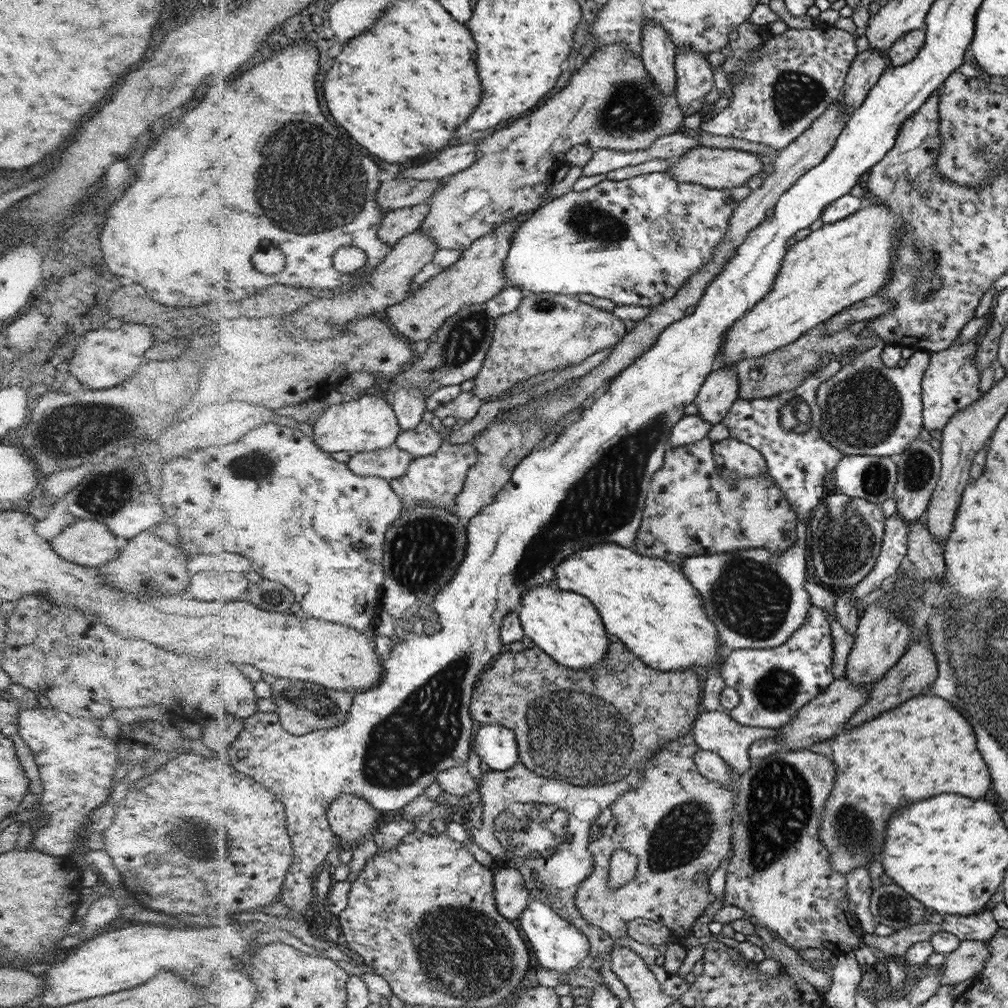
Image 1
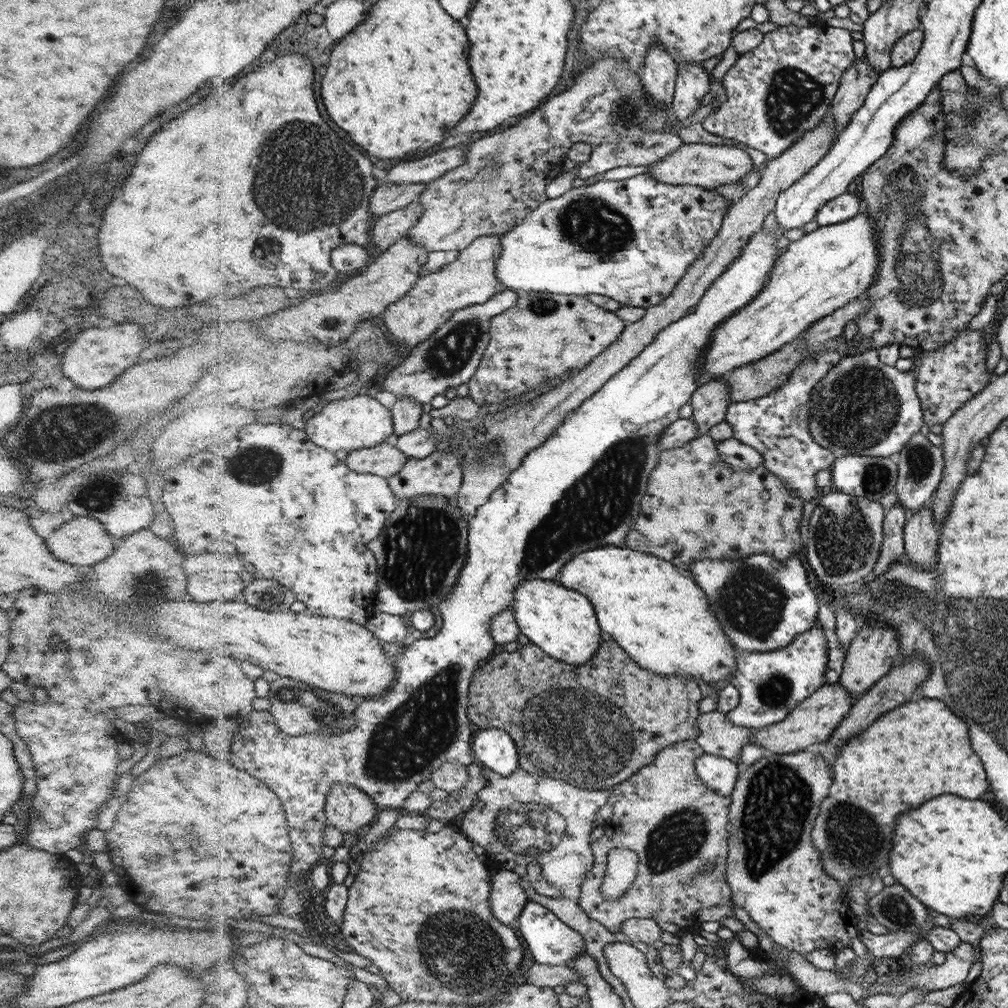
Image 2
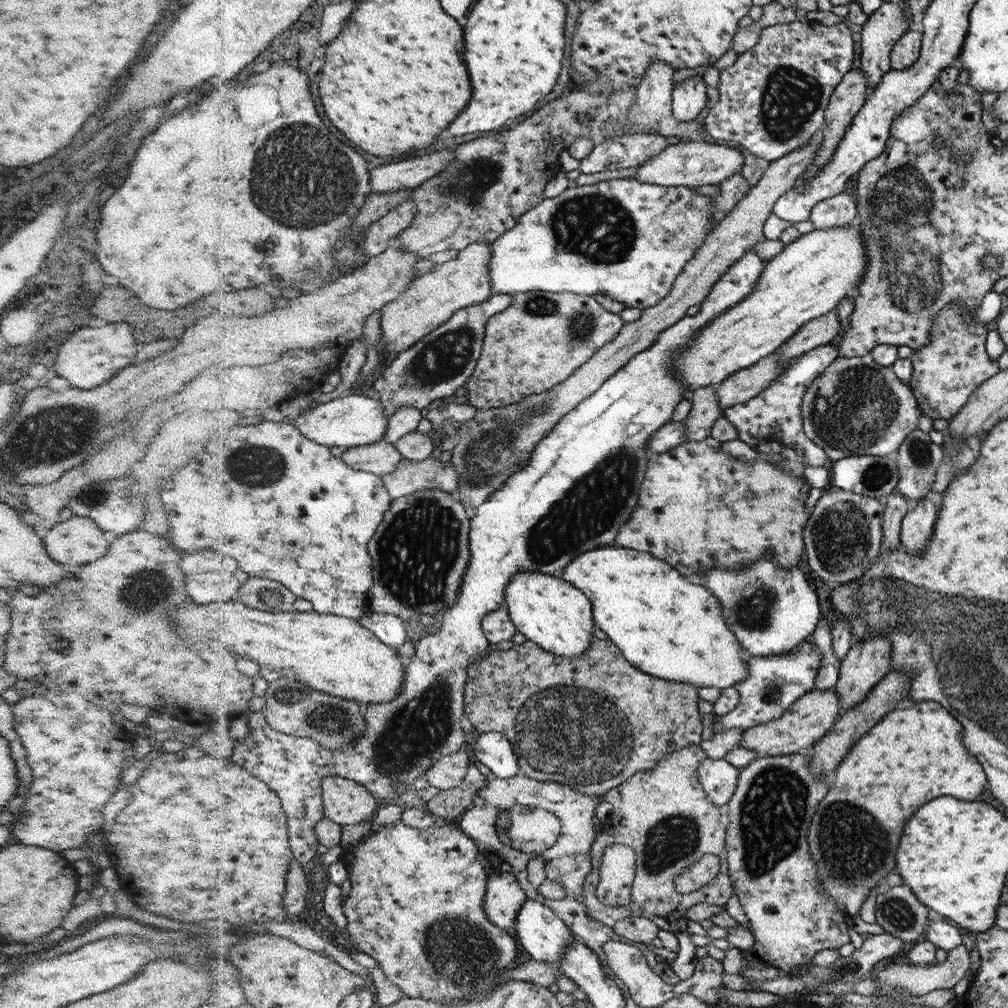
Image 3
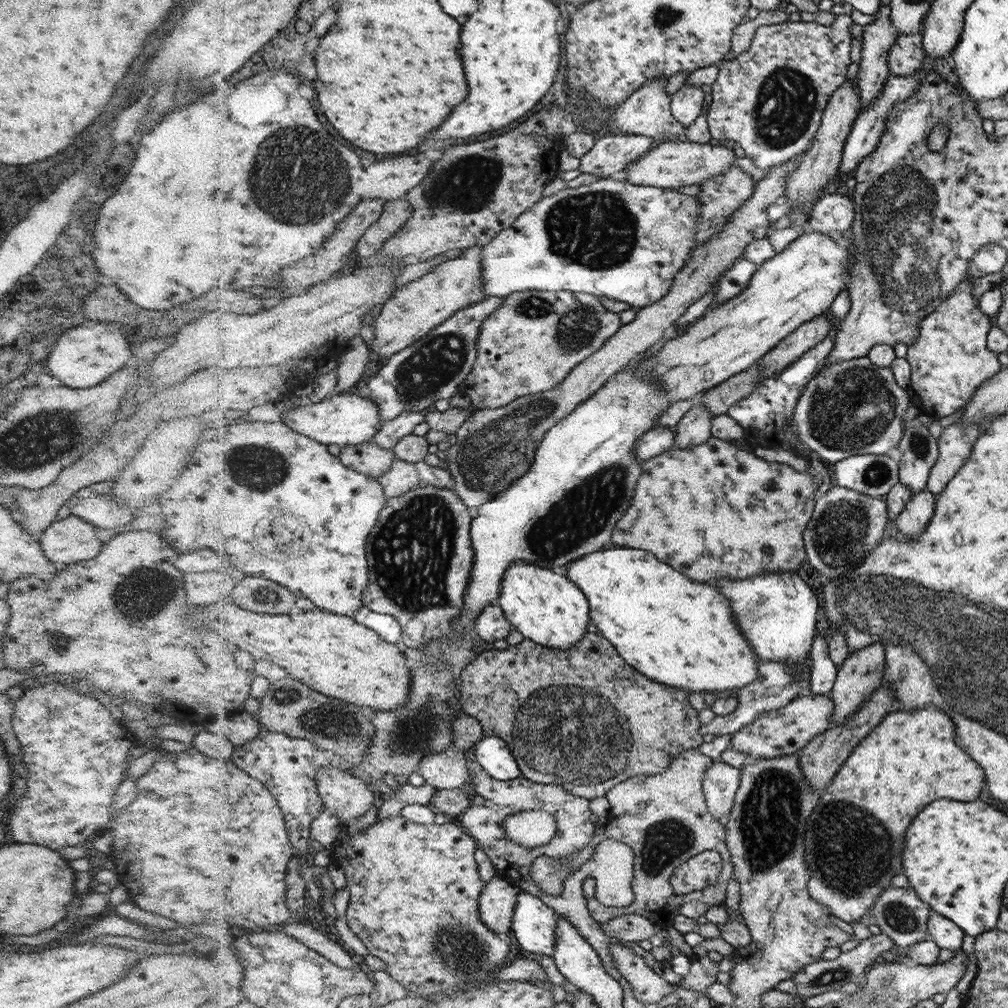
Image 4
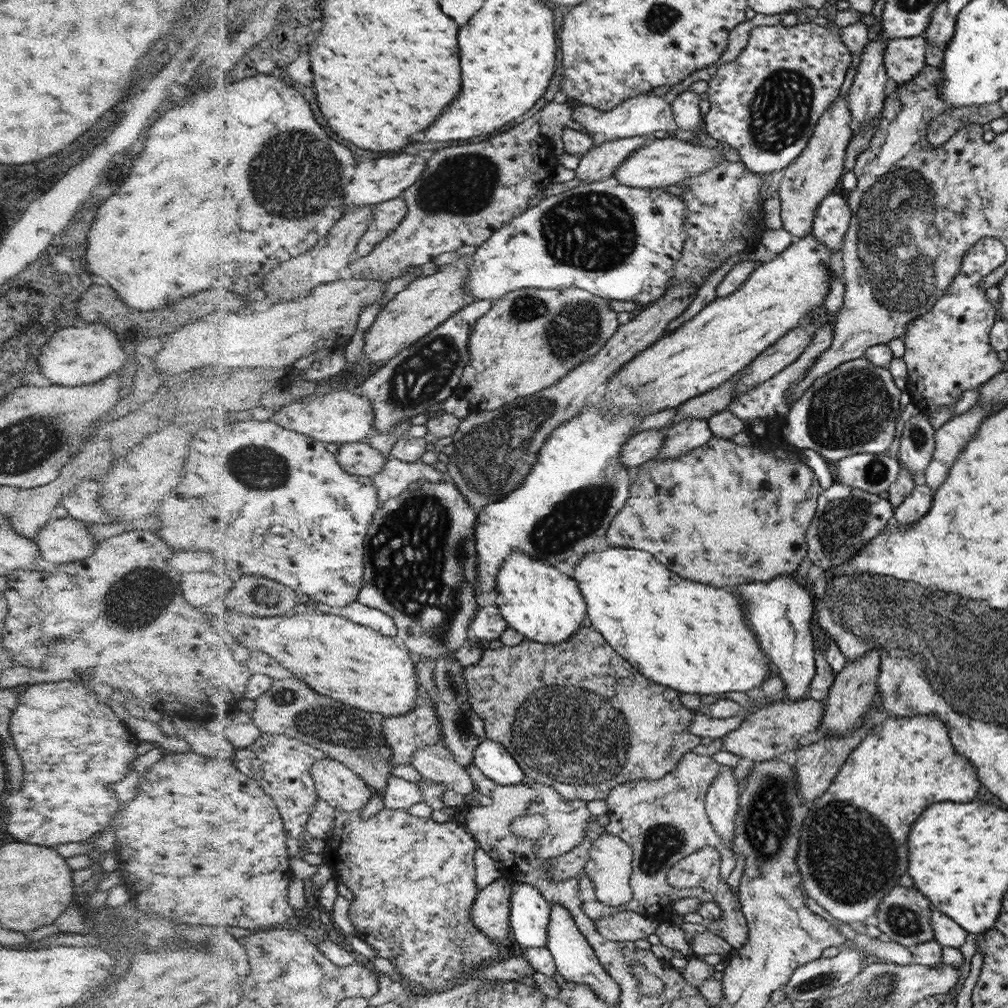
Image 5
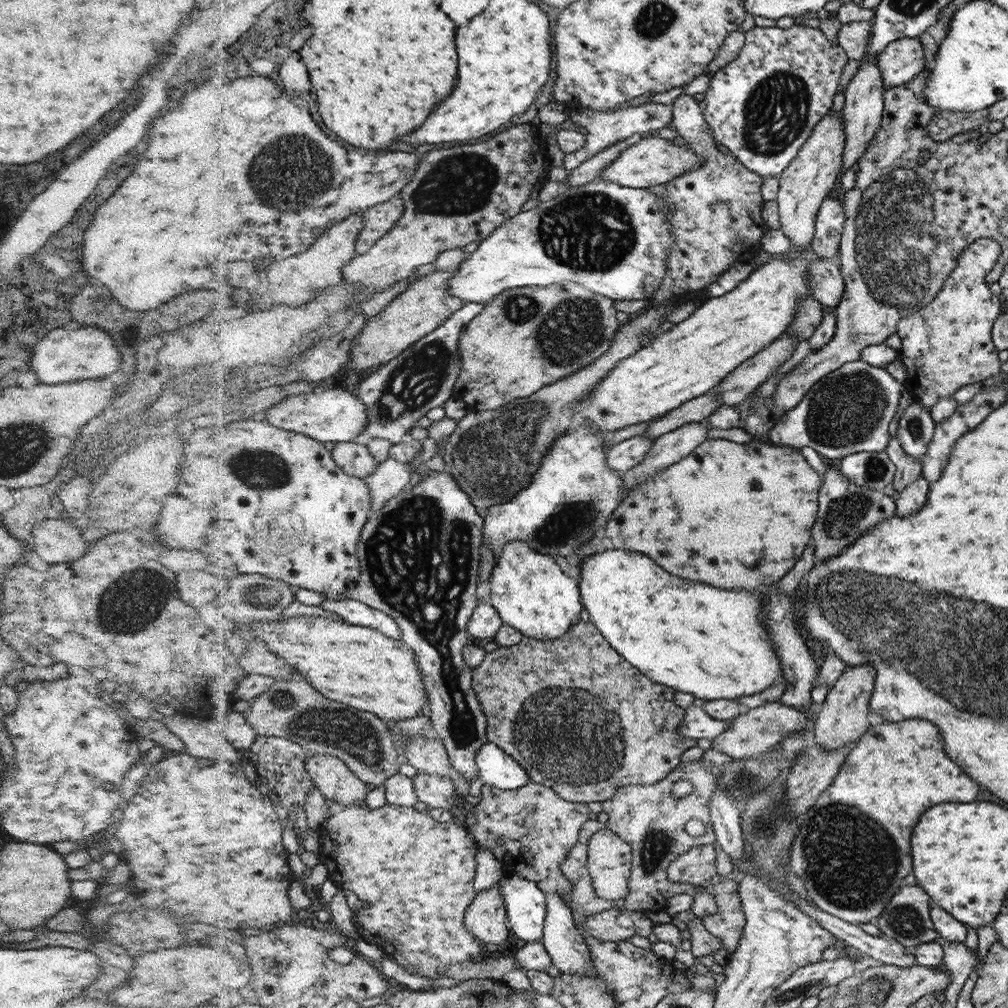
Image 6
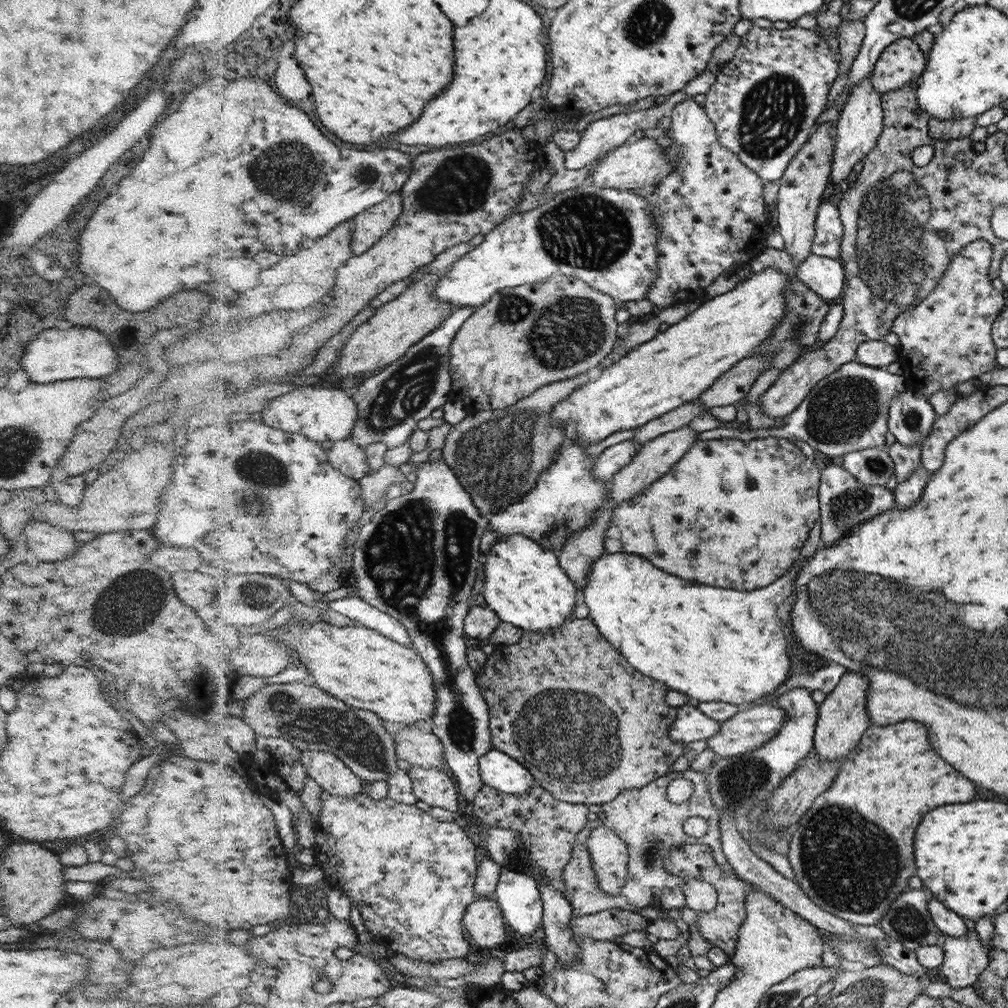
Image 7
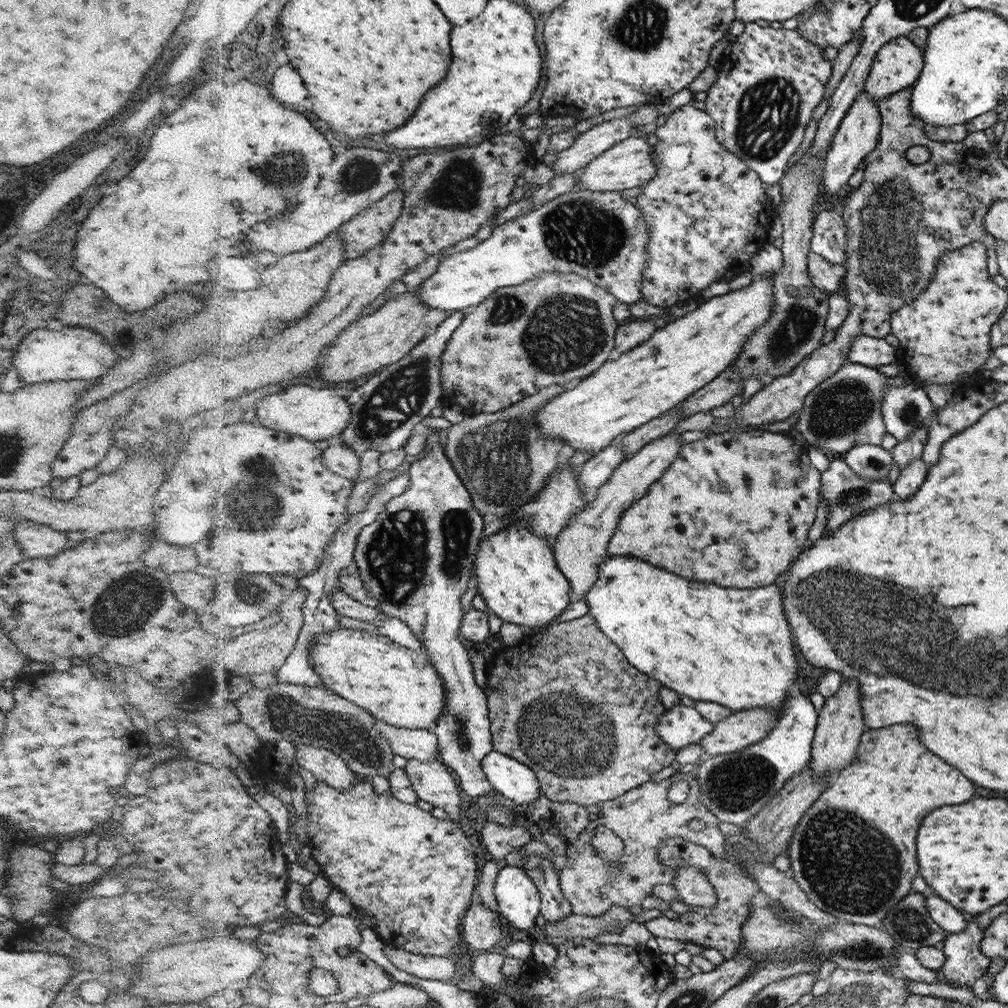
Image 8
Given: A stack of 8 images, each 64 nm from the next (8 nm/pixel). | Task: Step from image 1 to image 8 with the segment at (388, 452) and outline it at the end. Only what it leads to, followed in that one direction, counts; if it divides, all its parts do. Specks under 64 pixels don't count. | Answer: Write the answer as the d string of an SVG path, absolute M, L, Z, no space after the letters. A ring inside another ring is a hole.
M345 443L328 447L324 452L324 460L328 468L350 480L362 475L362 455Z

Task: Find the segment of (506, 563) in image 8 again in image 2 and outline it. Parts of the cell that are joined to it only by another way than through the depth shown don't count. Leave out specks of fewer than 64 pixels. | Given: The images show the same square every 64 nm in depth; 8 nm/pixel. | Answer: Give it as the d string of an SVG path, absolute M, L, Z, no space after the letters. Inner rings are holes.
M557 579L524 580L518 583L510 607L520 632L548 656L579 665L592 659L600 647L601 628L595 605L583 593L564 587Z

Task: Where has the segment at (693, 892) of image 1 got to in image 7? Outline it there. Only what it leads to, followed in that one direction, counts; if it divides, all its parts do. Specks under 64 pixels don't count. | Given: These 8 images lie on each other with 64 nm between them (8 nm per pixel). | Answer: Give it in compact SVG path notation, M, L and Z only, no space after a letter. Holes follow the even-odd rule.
M688 768L685 771L670 772L667 773L667 775L652 781L650 784L646 784L643 788L624 791L616 799L601 805L602 812L606 814L606 818L604 818L602 822L596 822L596 826L602 824L604 827L611 828L627 845L629 851L627 859L628 876L626 883L622 885L622 889L620 889L618 895L608 895L608 893L602 891L600 885L598 885L598 879L596 879L596 875L594 875L594 869L592 869L592 858L590 857L587 848L588 838L582 836L582 834L578 834L574 849L571 853L571 860L568 861L568 864L563 866L563 882L561 885L563 895L572 905L572 910L575 916L597 914L604 910L608 910L609 908L621 908L627 911L636 911L638 908L644 906L659 906L659 904L661 904L660 895L662 895L660 890L672 889L674 887L682 888L682 885L684 885L684 880L677 875L669 874L666 867L667 857L669 856L669 852L671 852L671 848L679 848L679 846L683 846L683 844L701 843L708 845L708 847L710 847L714 852L714 861L716 861L716 864L720 865L720 867L722 867L726 872L733 872L732 866L730 866L730 862L726 859L723 852L719 827L721 818L719 817L719 812L714 808L711 799L709 798L710 793L708 793L707 790L705 774L705 771L698 770L698 772L696 772L696 770L692 770L692 768ZM680 778L693 782L695 790L692 796L690 796L688 800L685 800L685 802L682 802L681 804L673 804L668 800L666 790L670 781ZM692 817L703 818L709 825L706 834L701 838L692 837L684 831L684 822Z

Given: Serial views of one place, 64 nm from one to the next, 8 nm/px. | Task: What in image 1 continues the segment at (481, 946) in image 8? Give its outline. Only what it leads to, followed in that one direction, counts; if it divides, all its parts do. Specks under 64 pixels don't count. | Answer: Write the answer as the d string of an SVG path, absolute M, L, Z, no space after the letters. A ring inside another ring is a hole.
M496 866L496 908L508 921L518 921L531 902L530 893L518 868Z

